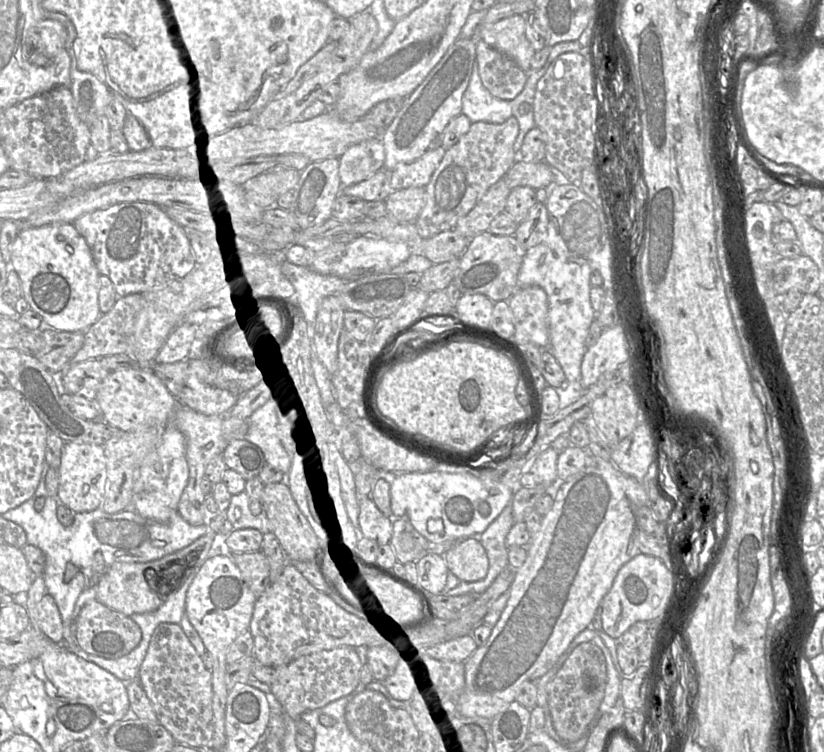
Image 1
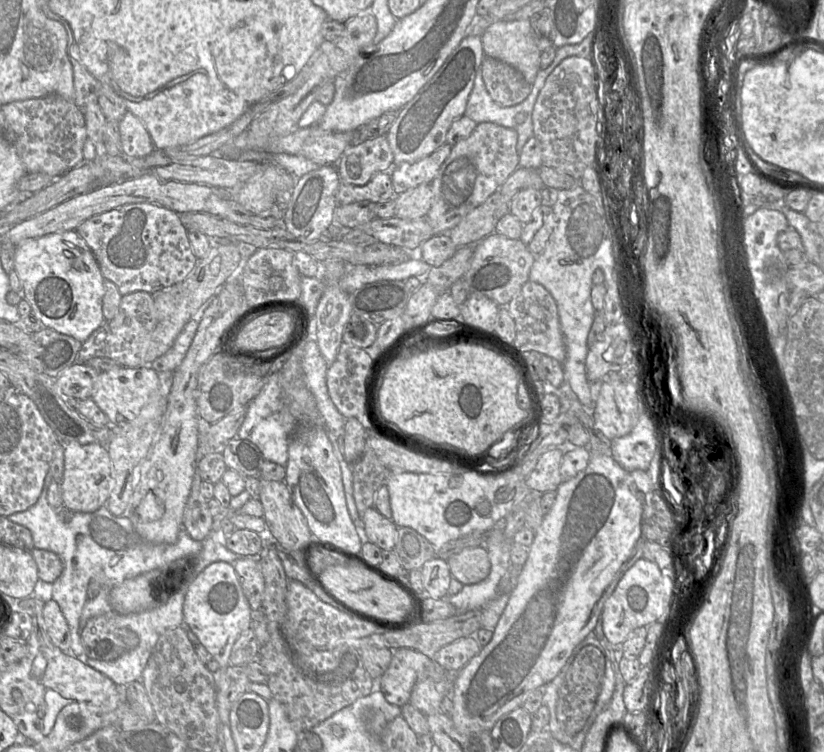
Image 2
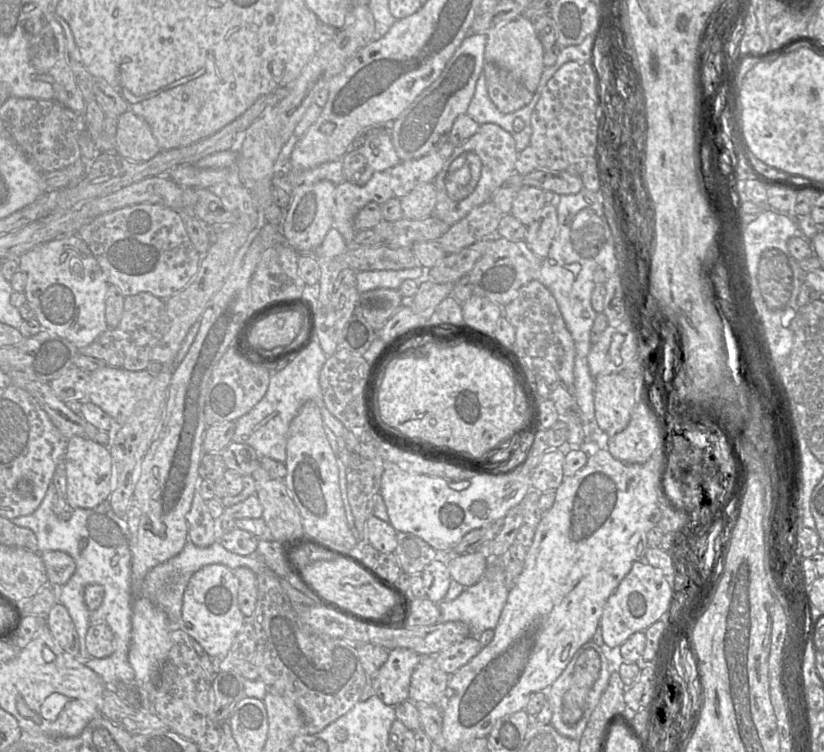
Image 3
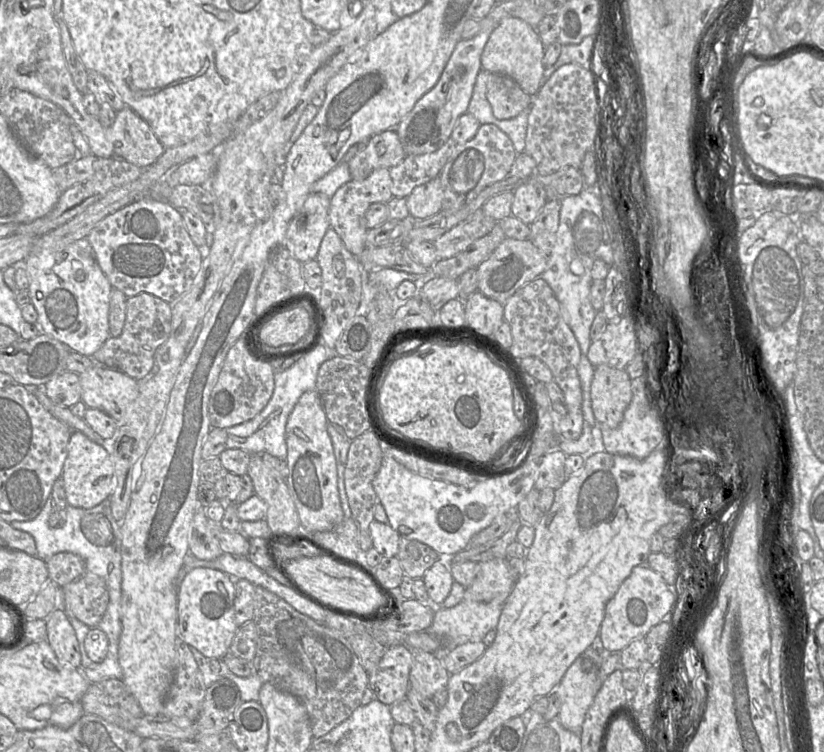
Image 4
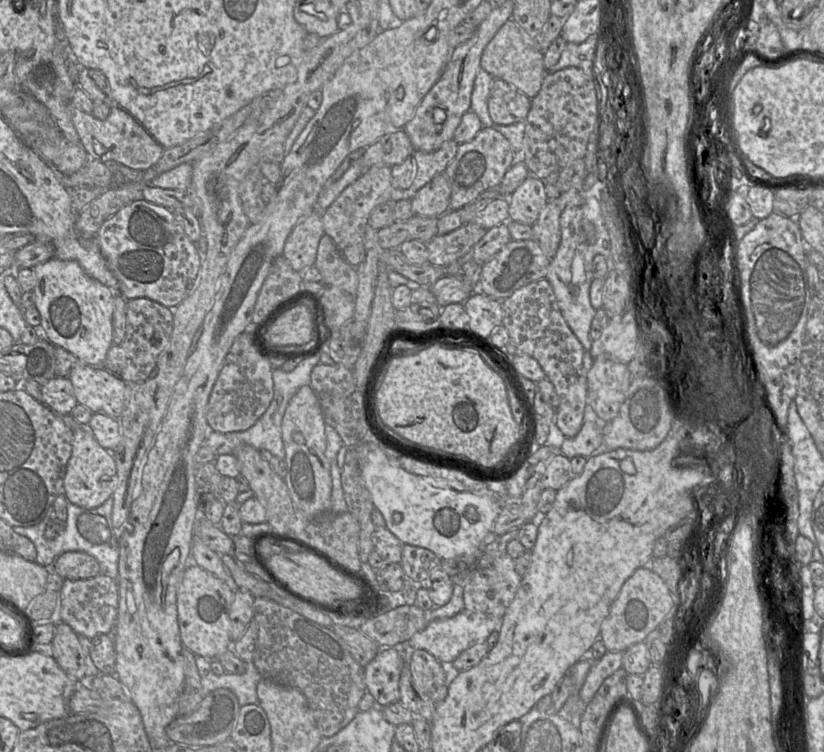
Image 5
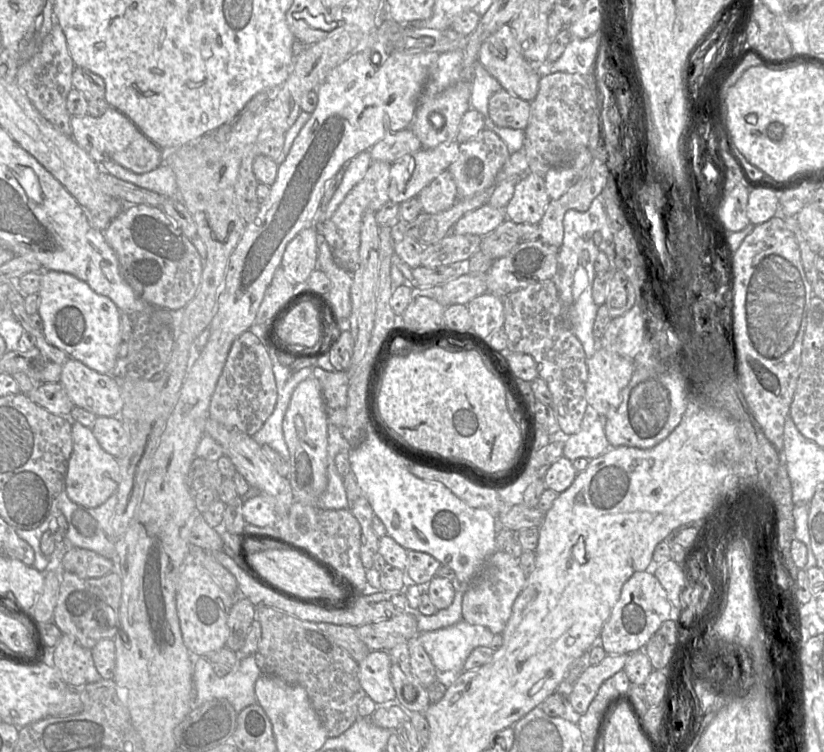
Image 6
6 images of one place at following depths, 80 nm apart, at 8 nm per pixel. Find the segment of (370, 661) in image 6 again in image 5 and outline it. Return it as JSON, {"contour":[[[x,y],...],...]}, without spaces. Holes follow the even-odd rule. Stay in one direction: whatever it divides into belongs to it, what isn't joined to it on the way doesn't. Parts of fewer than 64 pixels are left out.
{"contour":[[[380,647],[375,658],[363,668],[366,690],[374,697],[376,706],[384,708],[400,701],[399,680],[404,666],[404,653],[399,647]]]}

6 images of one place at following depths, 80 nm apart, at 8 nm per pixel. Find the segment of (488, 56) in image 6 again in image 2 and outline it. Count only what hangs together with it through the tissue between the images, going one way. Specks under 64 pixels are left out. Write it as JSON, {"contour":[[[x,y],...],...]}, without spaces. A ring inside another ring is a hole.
{"contour":[[[529,19],[494,21],[481,36],[486,56],[520,71],[533,84],[540,71],[542,51],[536,45]]]}

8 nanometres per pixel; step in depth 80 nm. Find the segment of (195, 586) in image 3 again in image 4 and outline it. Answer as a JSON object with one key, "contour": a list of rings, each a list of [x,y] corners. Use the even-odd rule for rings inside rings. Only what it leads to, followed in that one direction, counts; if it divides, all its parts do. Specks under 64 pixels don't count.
{"contour":[[[206,567],[187,572],[178,585],[178,636],[209,659],[222,660],[238,630],[234,618],[234,579],[226,573]]]}

